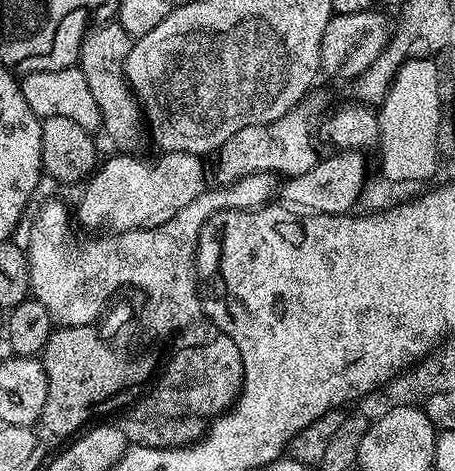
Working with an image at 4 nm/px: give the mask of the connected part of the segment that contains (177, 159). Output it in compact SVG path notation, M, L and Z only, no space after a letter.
M170 152L157 156L154 161L146 161L133 154L116 153L116 156L104 162L93 172L85 184L85 191L80 199L78 209L74 211L77 222L92 230L92 233L103 231L124 232L126 230L149 229L161 226L184 207L204 193L208 187L206 169L199 154L190 152Z

